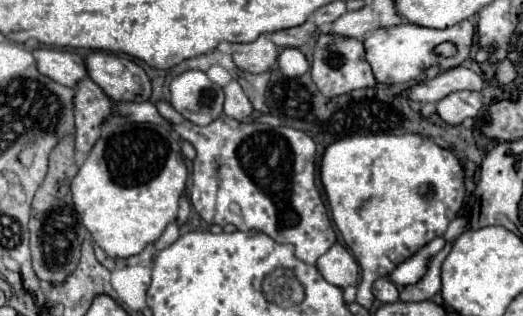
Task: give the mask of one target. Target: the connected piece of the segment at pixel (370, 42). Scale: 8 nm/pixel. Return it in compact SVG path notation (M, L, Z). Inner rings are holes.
M464 20L456 26L446 28L446 30L426 30L426 28L414 26L410 22L404 22L400 26L392 26L392 28L378 28L370 36L366 36L362 44L366 48L366 60L372 66L374 78L378 82L404 84L404 82L416 80L432 64L440 64L442 70L462 64L468 58L468 50L472 46L472 42L474 42L474 24L470 20ZM442 42L452 42L456 46L456 54L450 58L432 56L432 48L436 48Z

